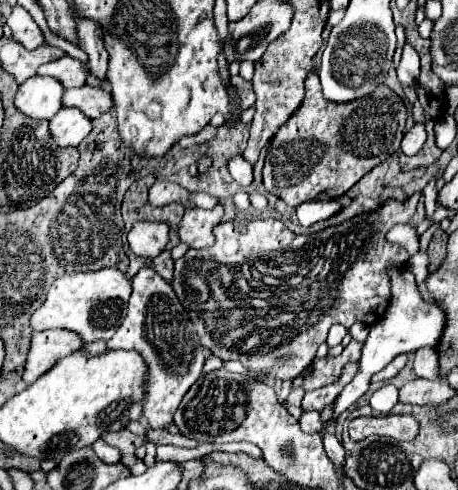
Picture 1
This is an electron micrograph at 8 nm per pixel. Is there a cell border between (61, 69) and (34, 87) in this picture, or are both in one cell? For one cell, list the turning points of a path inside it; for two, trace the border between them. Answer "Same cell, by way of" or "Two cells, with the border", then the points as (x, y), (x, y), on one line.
Two cells, with the border (37, 75), (57, 78), (57, 80), (61, 82), (61, 84), (66, 89)

